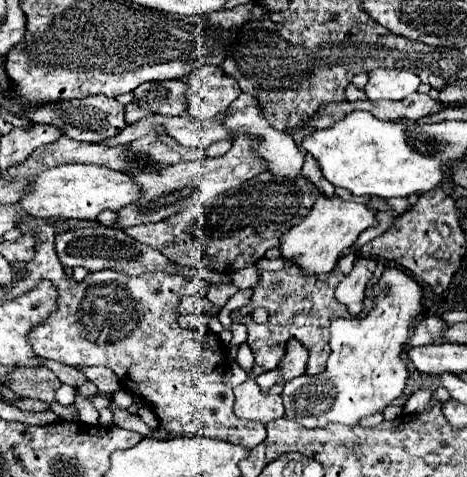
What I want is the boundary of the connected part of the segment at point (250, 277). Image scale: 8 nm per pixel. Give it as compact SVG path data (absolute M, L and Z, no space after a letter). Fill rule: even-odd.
M245 268L241 272L233 272L231 280L235 286L239 288L253 288L261 278L261 270L259 268Z

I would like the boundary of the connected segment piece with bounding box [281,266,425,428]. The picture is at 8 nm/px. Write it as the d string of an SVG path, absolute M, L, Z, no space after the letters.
M385 268L381 274L379 282L373 286L373 290L379 290L379 296L373 296L373 310L363 316L363 318L347 318L347 320L335 320L329 326L331 334L331 356L327 360L327 368L321 374L315 376L299 376L283 386L281 398L285 404L285 412L303 412L299 416L299 422L307 428L325 428L331 422L343 422L347 426L357 426L361 418L371 416L375 412L381 412L385 406L389 406L397 396L407 386L409 370L407 364L403 362L403 352L405 352L405 342L409 340L409 332L413 324L417 322L419 314L423 312L423 302L425 302L425 290L423 286L407 276L399 268Z

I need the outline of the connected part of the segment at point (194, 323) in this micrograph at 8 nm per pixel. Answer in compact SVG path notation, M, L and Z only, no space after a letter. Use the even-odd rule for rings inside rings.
M203 314L181 315L178 324L182 328L189 328L190 330L199 330L201 332L208 330L208 319Z

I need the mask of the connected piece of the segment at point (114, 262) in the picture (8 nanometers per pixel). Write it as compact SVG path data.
M97 226L97 228L81 228L81 230L61 232L55 236L55 252L63 266L69 266L69 268L83 266L91 272L105 270L105 268L133 274L133 276L143 274L143 272L167 272L167 274L173 272L173 264L163 254L159 254L157 250L153 250L147 244L133 240L119 228Z

